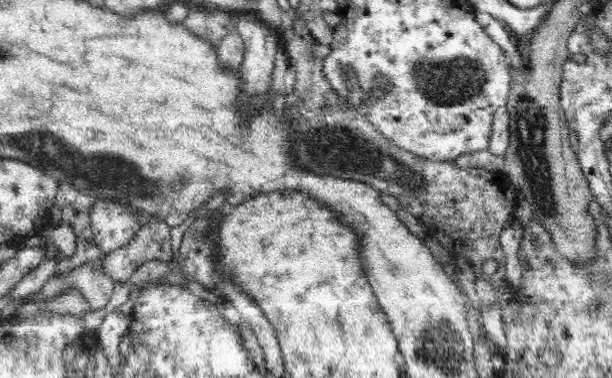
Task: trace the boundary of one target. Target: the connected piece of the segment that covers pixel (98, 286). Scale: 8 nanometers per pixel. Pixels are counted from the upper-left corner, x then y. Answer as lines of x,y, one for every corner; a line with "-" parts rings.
102,253
97,261
86,261
62,276
54,275
37,293
29,295
27,301
48,300
66,288
77,288
85,296
91,311
105,307
116,283
101,268
104,258

